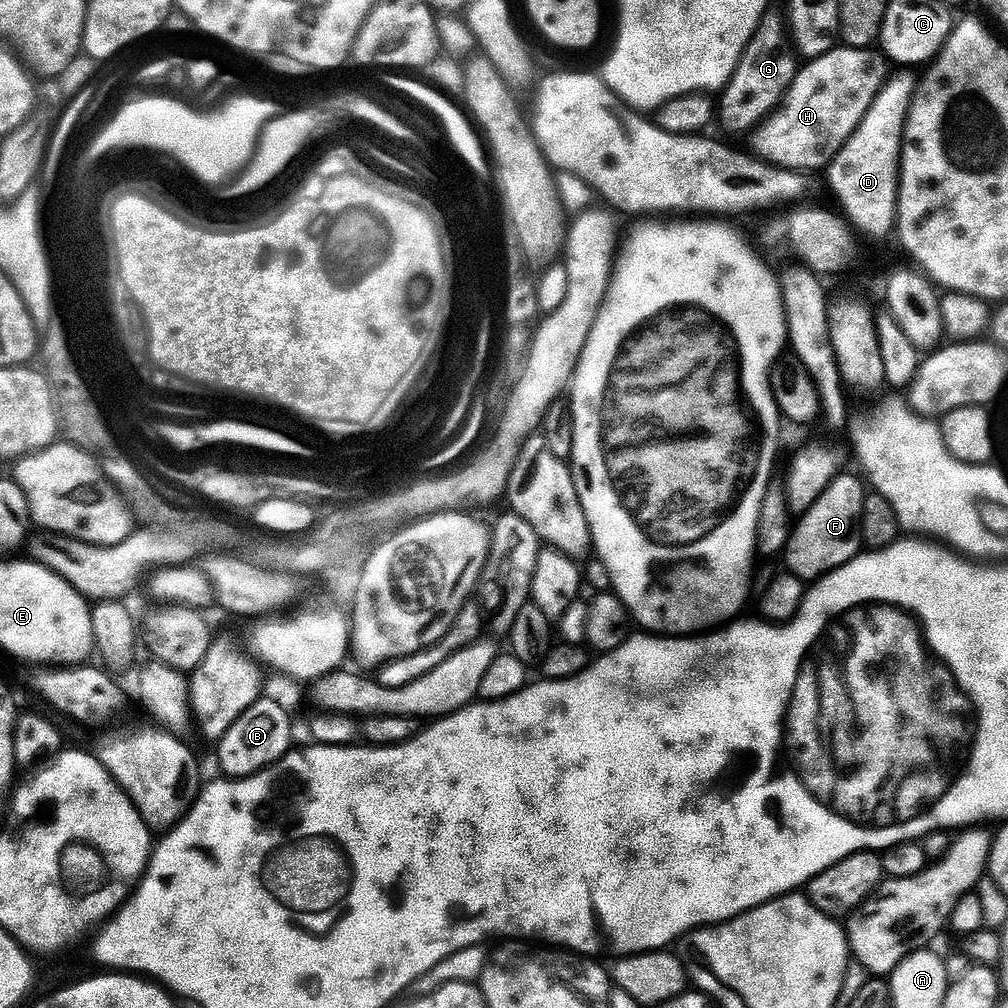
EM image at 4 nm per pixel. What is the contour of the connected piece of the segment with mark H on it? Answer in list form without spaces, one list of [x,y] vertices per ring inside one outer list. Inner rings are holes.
[[[837,46],[816,60],[807,61],[797,71],[779,108],[751,133],[755,155],[777,168],[799,173],[827,169],[888,83],[888,68],[889,61],[872,48]]]

